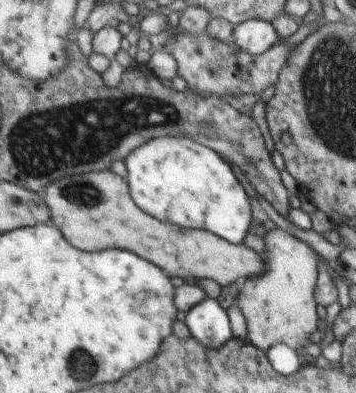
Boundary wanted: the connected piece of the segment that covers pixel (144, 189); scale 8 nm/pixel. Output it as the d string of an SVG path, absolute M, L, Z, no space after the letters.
M184 135L145 141L123 161L134 203L158 221L181 228L206 230L239 244L250 225L250 203L230 167L215 151Z

